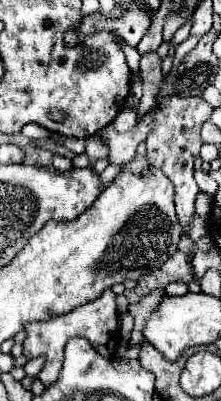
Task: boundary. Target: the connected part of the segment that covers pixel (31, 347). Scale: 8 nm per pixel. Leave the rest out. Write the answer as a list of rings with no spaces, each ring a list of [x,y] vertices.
[[[106,289],[98,299],[72,309],[70,313],[62,313],[62,317],[50,317],[50,321],[32,321],[24,325],[26,331],[26,339],[24,339],[24,355],[26,359],[36,359],[36,357],[46,357],[46,363],[42,367],[42,371],[38,373],[38,379],[44,385],[54,383],[54,379],[58,379],[60,369],[62,369],[62,361],[64,361],[64,345],[70,337],[78,335],[90,341],[90,345],[104,357],[114,357],[116,345],[118,345],[118,311],[116,311],[116,303],[114,303],[114,293],[110,289]]]

